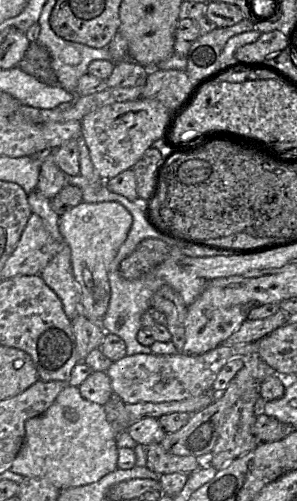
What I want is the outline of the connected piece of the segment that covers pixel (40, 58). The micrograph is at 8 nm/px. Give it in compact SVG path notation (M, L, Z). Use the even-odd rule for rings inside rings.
M31 42L17 66L42 83L59 85L49 50L37 42Z

